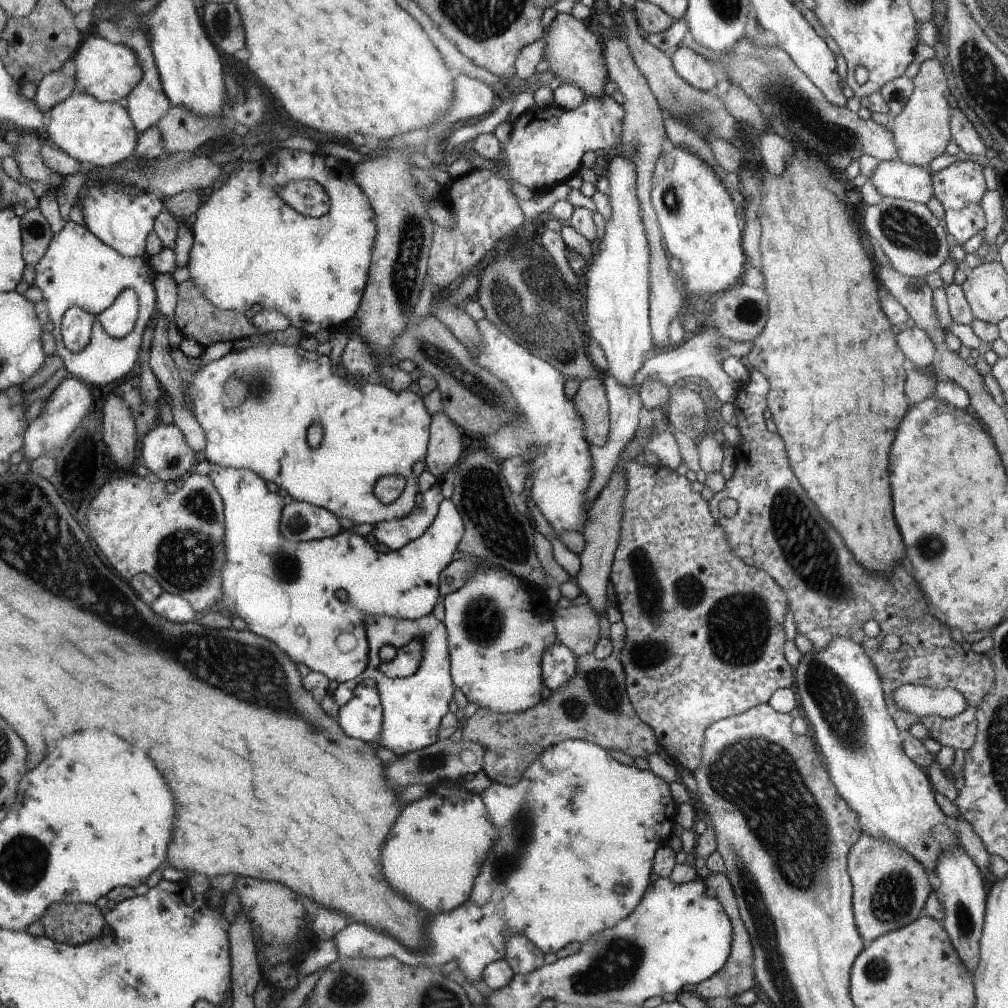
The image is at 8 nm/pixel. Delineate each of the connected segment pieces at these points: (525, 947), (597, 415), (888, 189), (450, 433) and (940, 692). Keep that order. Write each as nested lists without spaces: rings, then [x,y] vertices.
[[[512,934],[505,941],[504,960],[514,974],[526,975],[544,966],[545,955],[525,934]]]
[[[596,377],[581,381],[572,400],[584,422],[586,441],[593,446],[605,446],[611,429],[609,403],[603,383]]]
[[[880,161],[871,184],[882,198],[901,199],[927,205],[933,198],[931,174],[924,167],[914,167],[897,161]]]
[[[444,412],[437,413],[431,418],[431,436],[424,461],[427,472],[438,480],[451,471],[462,456],[461,435],[456,427]]]
[[[921,685],[900,686],[893,695],[896,706],[918,717],[935,715],[953,718],[969,708],[968,702],[956,690],[930,689]]]

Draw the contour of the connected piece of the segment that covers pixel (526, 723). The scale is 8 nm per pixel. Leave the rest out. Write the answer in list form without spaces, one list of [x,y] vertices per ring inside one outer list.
[[[593,652],[576,657],[575,676],[568,680],[558,691],[552,691],[548,700],[520,713],[498,713],[480,707],[468,719],[463,738],[479,743],[485,751],[483,756],[484,774],[492,781],[505,786],[518,783],[523,773],[552,746],[568,740],[587,741],[607,750],[619,750],[633,758],[646,758],[650,753],[660,753],[661,749],[653,731],[636,715],[625,688],[625,673],[618,652],[604,660],[598,660]]]

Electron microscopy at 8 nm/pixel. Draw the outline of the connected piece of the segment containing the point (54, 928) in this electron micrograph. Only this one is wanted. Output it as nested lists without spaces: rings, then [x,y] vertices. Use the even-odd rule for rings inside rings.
[[[52,904],[41,919],[44,935],[56,943],[84,945],[97,938],[105,920],[95,904]]]

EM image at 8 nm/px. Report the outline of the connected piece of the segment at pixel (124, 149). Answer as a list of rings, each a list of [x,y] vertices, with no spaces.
[[[76,90],[67,100],[50,109],[50,124],[48,124],[48,130],[43,133],[43,137],[80,163],[89,162],[95,167],[106,169],[118,165],[132,155],[134,147],[137,146],[137,134],[127,110],[122,106],[116,103],[99,102],[91,95]]]

